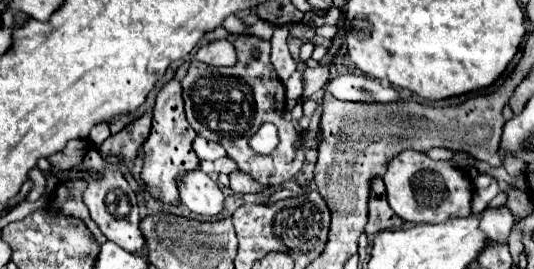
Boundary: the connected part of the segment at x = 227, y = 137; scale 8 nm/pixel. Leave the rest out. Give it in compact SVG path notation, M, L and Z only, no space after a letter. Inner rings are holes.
M243 33L235 39L235 49L237 49L235 67L209 67L199 61L189 61L187 73L185 73L185 63L177 69L175 79L179 79L183 87L185 115L189 125L195 129L195 133L205 139L213 139L221 143L227 155L239 165L243 173L251 175L255 181L263 185L275 187L289 181L301 169L305 161L305 153L303 147L299 151L293 149L293 143L303 135L303 131L297 131L293 123L283 119L285 87L279 81L269 61L271 43L255 35ZM251 47L261 49L259 59L251 57ZM263 123L275 123L279 127L279 145L269 155L259 155L249 147L251 135L257 133Z

